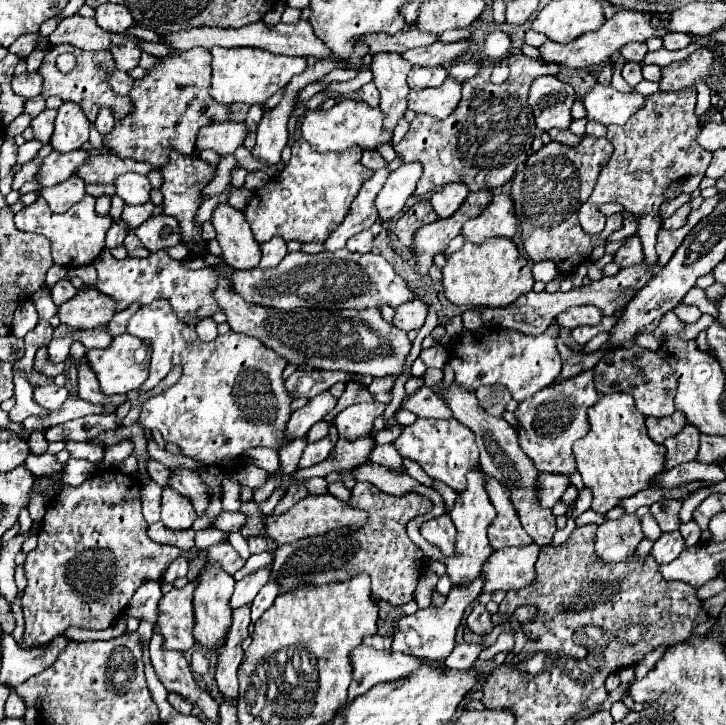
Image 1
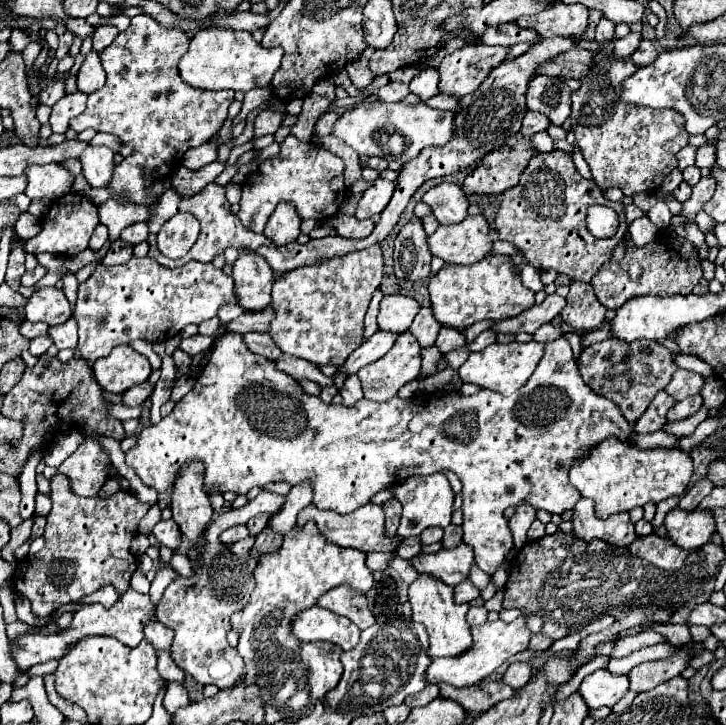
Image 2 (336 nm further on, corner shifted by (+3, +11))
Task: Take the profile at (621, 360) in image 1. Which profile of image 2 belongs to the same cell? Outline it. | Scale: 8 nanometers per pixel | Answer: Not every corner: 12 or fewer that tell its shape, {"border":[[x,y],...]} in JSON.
{"border":[[658,341],[582,349],[594,393],[630,425],[666,389],[674,353]]}

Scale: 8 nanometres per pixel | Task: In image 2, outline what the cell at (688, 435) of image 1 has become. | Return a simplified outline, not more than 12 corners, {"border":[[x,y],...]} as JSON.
{"border":[[700,395],[676,401],[668,423],[684,421],[702,407]]}

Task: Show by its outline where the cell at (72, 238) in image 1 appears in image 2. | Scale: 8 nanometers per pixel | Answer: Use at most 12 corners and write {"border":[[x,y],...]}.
{"border":[[80,193],[52,203],[28,253],[78,255],[98,225]]}

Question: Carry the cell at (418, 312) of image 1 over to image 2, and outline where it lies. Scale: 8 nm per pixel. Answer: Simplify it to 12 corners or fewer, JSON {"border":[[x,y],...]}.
{"border":[[386,295],[378,327],[408,331],[420,303],[414,297]]}

